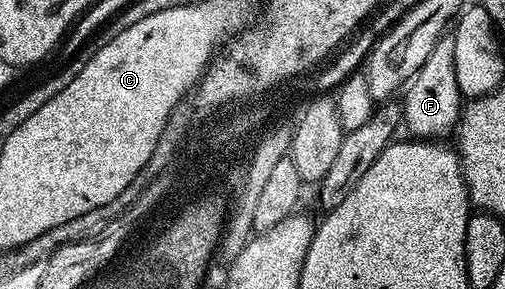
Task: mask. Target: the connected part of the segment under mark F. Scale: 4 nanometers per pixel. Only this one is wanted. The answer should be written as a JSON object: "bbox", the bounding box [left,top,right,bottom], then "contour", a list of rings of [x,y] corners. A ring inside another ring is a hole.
{"bbox":[400,33,463,141],"contour":[[[446,33],[439,37],[439,41],[435,42],[435,49],[427,57],[427,61],[419,70],[413,74],[413,78],[409,80],[404,88],[403,96],[400,100],[401,118],[403,120],[404,130],[409,130],[414,140],[417,141],[437,141],[454,130],[458,126],[461,112],[463,110],[463,96],[459,89],[457,81],[457,70],[455,69],[455,41],[452,34]]]}

